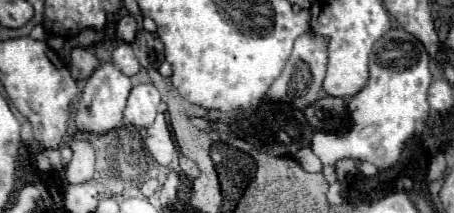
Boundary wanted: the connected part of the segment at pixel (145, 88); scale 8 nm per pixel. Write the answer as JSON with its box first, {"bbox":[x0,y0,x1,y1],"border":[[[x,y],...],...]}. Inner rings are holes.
{"bbox":[125,85,161,127],"border":[[[137,85],[131,89],[125,107],[125,119],[135,127],[149,127],[155,121],[157,105],[161,103],[161,95],[155,85]]]}

